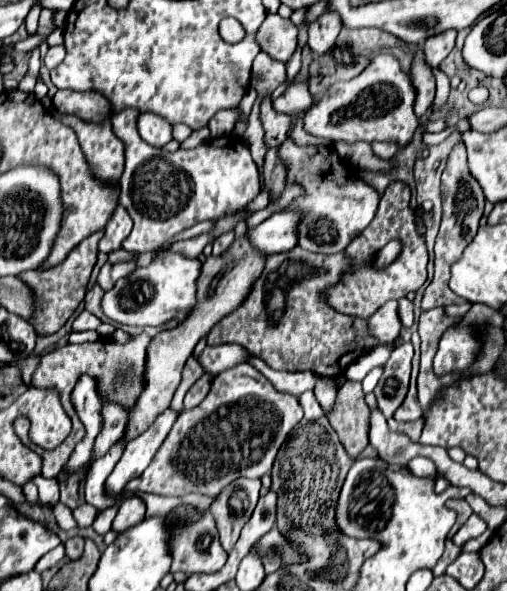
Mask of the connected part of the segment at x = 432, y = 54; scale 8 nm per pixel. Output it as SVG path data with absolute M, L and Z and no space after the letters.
M448 30L444 34L432 36L424 42L424 62L436 70L440 66L440 62L450 54L450 50L454 48L454 40L456 40L456 32Z

